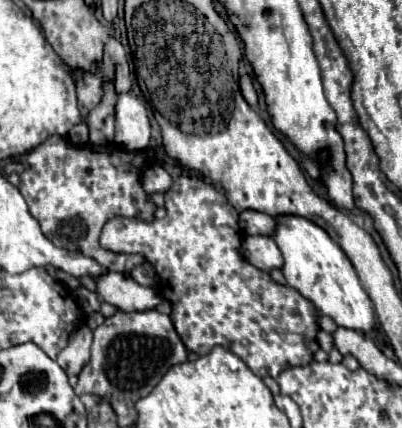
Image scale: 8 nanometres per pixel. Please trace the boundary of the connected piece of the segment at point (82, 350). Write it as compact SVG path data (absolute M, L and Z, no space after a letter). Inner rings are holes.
M79 326L69 344L57 354L57 364L67 372L67 376L77 376L89 360L89 346L91 346L91 330L89 326Z

